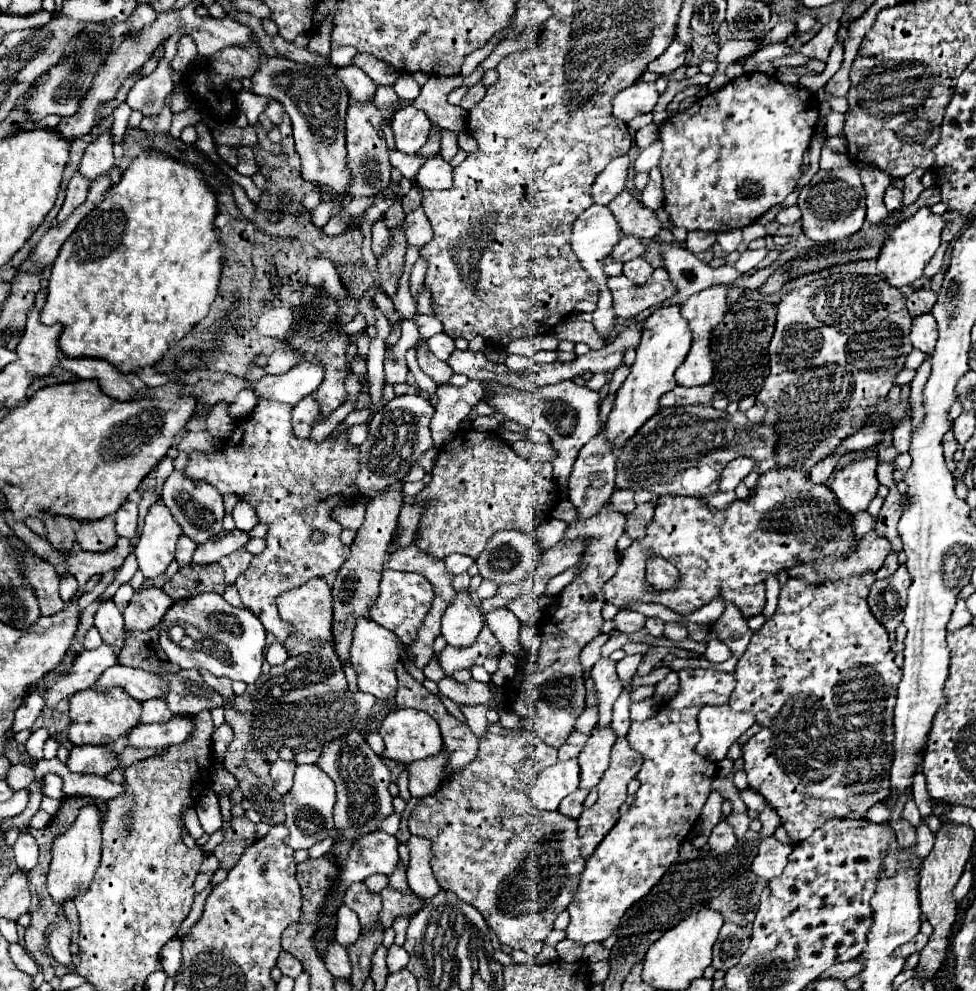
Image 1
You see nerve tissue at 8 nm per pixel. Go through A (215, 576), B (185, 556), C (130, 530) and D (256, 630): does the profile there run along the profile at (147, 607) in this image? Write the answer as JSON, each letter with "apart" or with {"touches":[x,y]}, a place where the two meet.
{"A":{"touches":[167,595]},"B":"apart","C":"apart","D":{"touches":[166,612]}}

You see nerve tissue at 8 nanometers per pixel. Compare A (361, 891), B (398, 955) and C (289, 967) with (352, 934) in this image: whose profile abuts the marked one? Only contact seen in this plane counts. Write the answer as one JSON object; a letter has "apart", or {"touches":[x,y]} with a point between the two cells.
{"A":{"touches":[355,914]},"B":"apart","C":"apart"}

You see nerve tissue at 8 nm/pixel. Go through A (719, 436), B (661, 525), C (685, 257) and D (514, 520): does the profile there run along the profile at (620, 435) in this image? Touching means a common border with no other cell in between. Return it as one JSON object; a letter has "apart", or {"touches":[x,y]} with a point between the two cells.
{"A":{"touches":[638,430]},"B":"apart","C":{"touches":[670,304]},"D":"apart"}

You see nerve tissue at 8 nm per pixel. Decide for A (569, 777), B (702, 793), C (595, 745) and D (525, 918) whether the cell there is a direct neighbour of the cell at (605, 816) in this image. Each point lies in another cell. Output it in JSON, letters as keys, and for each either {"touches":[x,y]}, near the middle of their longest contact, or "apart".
{"A":"apart","B":{"touches":[636,751]},"C":{"touches":[609,763]},"D":{"touches":[579,840]}}

